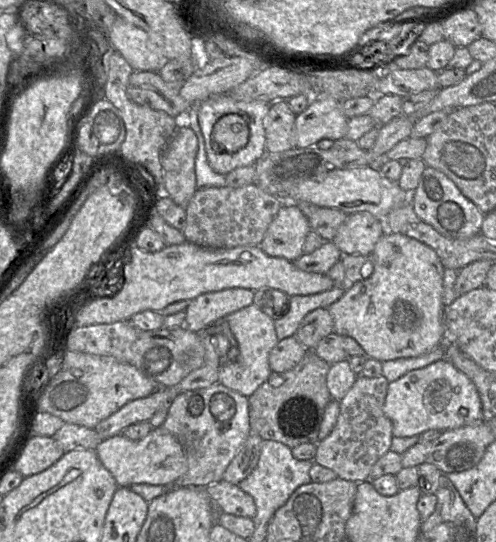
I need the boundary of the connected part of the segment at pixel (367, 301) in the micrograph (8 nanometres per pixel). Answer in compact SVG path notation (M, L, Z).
M386 231L377 241L371 258L372 274L346 288L342 297L328 307L334 320L334 332L353 338L363 348L366 357L381 362L421 356L444 343L446 329L443 322L443 310L447 270L437 253L415 238Z

